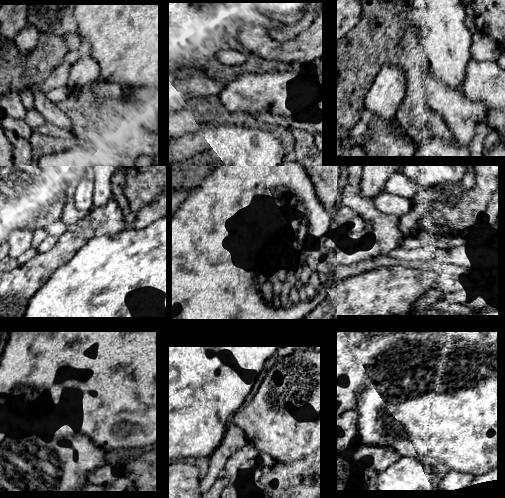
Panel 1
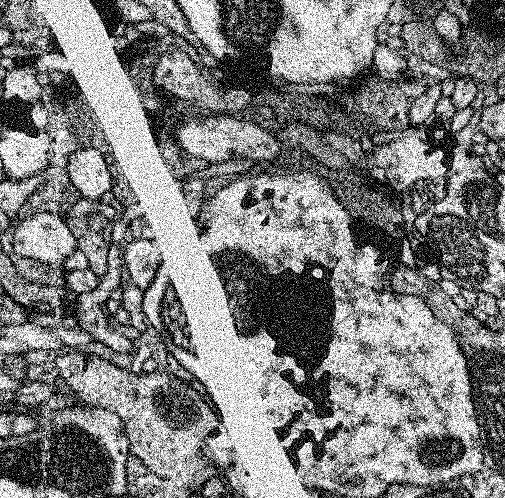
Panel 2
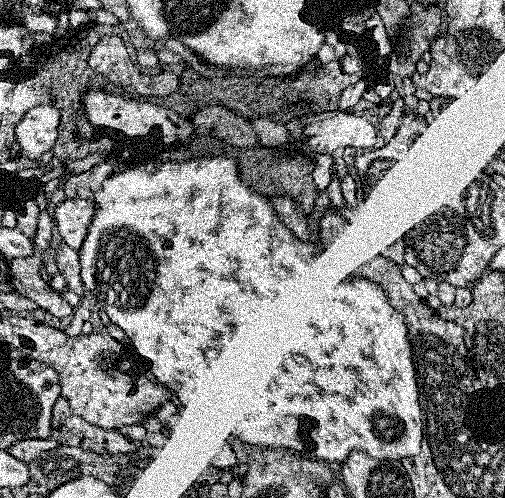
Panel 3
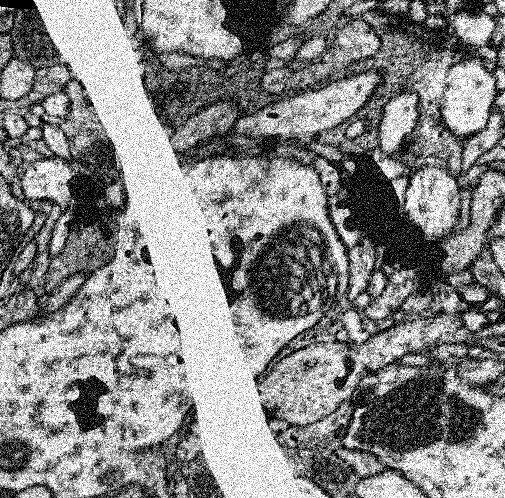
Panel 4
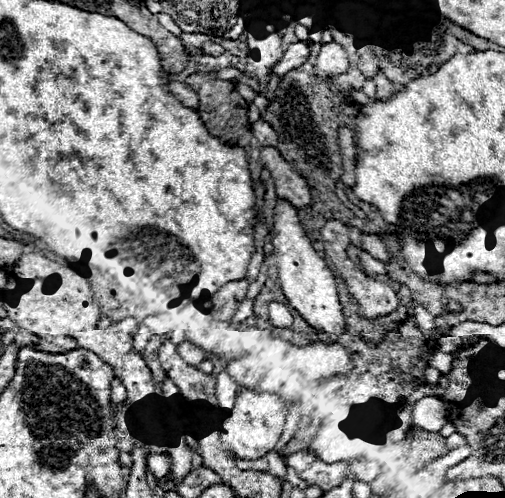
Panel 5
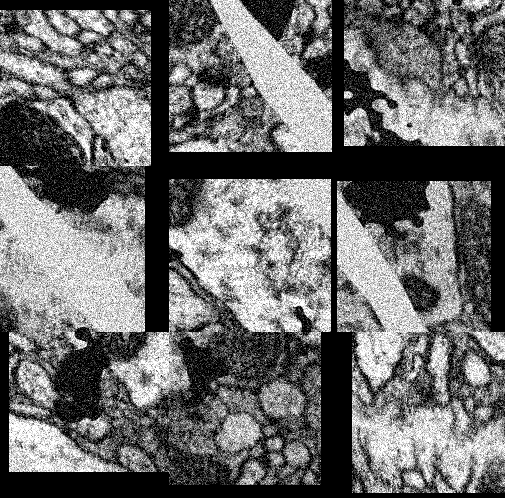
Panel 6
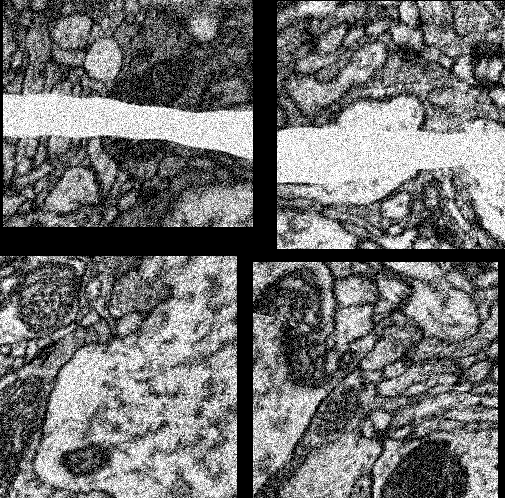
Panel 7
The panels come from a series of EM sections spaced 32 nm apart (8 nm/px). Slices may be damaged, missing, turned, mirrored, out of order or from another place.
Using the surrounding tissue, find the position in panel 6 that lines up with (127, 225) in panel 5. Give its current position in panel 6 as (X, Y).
(206, 203)

